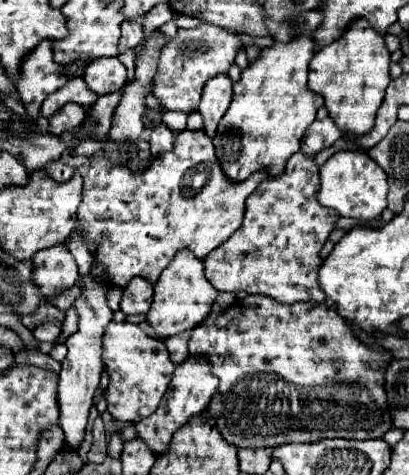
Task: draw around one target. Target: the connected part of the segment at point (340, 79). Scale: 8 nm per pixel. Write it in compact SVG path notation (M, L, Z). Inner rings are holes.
M367 19L351 23L339 39L325 45L309 63L309 89L323 95L329 117L343 133L363 135L373 127L375 113L383 103L389 85L391 53L385 47L385 35L371 29Z

